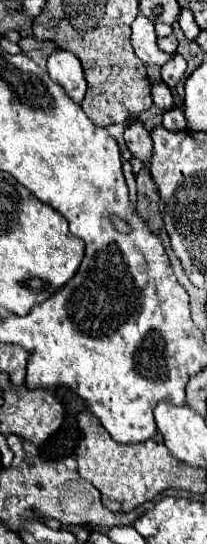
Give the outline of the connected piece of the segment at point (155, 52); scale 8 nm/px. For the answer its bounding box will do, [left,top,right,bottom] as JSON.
[131,16,171,66]

